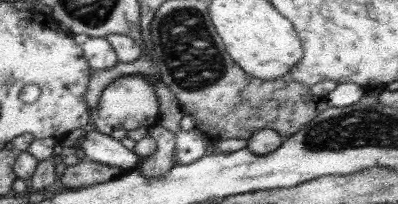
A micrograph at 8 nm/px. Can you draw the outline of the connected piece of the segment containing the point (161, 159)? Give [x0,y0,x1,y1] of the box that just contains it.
[138,124,176,178]

